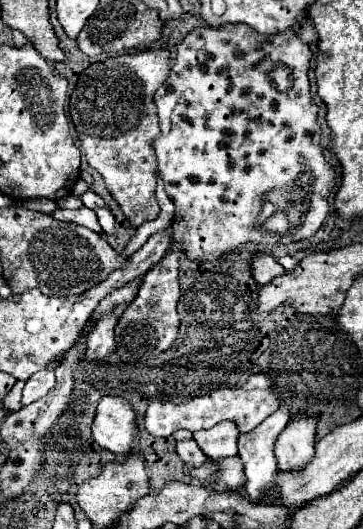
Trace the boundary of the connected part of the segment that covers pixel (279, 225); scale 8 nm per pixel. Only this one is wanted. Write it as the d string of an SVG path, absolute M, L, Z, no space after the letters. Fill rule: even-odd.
M226 25L220 29L214 27L200 27L190 31L184 41L178 47L176 61L170 69L168 79L158 87L154 101L158 107L158 119L160 119L160 135L154 141L156 157L158 157L158 171L164 181L166 193L172 199L176 213L172 221L172 235L180 237L180 243L184 245L186 253L194 261L212 261L216 263L222 255L234 251L236 247L244 243L276 243L276 245L288 245L306 237L312 237L320 225L324 223L330 203L328 197L334 189L336 171L324 157L324 141L322 141L322 129L318 125L318 107L312 103L310 97L310 81L308 81L308 69L310 69L312 51L306 43L300 41L298 35L278 33L278 35L260 35L248 25Z

